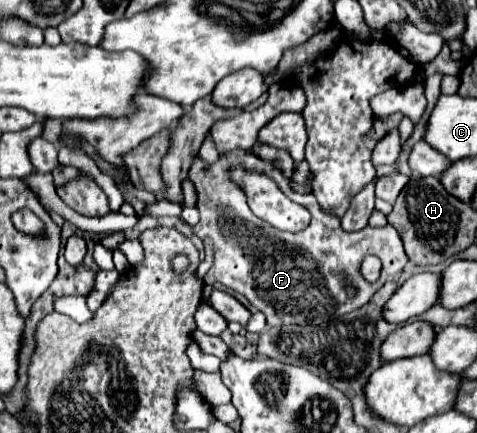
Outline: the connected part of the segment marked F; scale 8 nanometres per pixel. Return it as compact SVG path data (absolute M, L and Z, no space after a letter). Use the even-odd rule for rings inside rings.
M234 149L234 151L228 151L224 155L218 157L216 163L212 165L206 165L204 159L200 155L194 155L194 161L192 161L192 167L188 171L188 179L194 183L194 189L196 189L196 209L200 211L200 221L198 225L192 227L192 233L198 237L198 239L210 239L212 241L212 247L214 247L214 265L212 269L206 273L204 281L206 283L222 283L224 287L228 289L234 289L238 293L242 293L256 309L260 309L264 315L266 315L266 321L268 325L276 327L280 323L284 325L290 325L290 323L296 323L296 325L320 325L328 319L334 319L334 317L340 317L344 313L350 313L362 305L366 305L370 301L370 297L390 279L390 277L396 277L406 265L408 265L408 255L404 255L404 247L402 247L402 239L398 235L398 231L390 225L384 225L384 227L364 227L362 231L356 231L356 233L344 233L342 227L340 227L340 221L328 213L324 213L316 201L314 195L300 195L296 191L292 191L290 187L290 179L284 177L278 161L268 161L268 159L262 159L258 155L254 155L250 149L244 151L244 149ZM234 163L242 163L246 169L252 169L252 171L260 171L260 173L266 173L270 175L278 187L284 191L286 197L290 197L292 201L304 205L310 213L312 213L312 221L306 229L298 231L298 233L288 233L288 231L274 231L274 227L262 223L262 219L258 219L248 203L246 203L246 195L244 191L234 185L228 177L228 167L234 165ZM244 227L262 227L262 231L244 231ZM366 255L374 255L382 261L382 273L380 273L380 279L370 283L362 277L360 273L360 265L364 261ZM344 275L358 287L358 293L354 297L348 297L344 293Z

